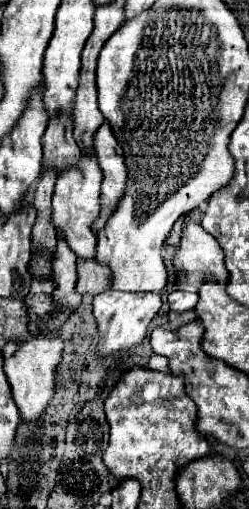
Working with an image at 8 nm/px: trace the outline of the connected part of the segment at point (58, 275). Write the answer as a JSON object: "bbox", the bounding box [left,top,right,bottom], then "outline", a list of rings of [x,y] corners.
{"bbox":[53,235,81,311],"outline":[[[57,235],[57,251],[53,259],[53,283],[55,283],[53,299],[57,305],[69,307],[73,311],[81,303],[81,295],[75,289],[75,283],[77,283],[75,263],[77,263],[75,253],[67,247],[67,241],[63,239],[63,235]]]}

